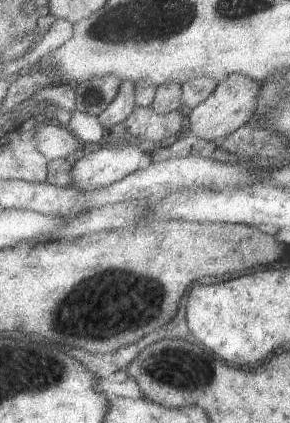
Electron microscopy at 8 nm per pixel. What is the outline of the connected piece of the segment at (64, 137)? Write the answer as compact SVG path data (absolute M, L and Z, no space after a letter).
M52 120L41 125L36 140L39 151L50 160L66 158L71 153L80 154L83 148L81 139L68 126L63 127L63 125Z

